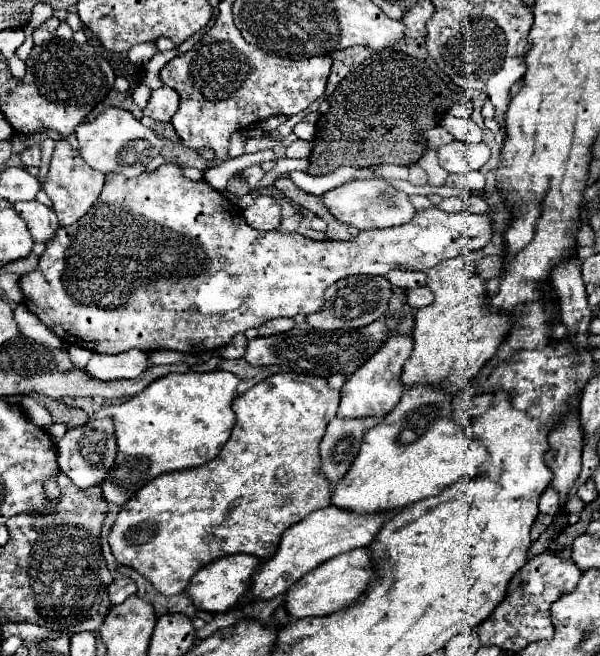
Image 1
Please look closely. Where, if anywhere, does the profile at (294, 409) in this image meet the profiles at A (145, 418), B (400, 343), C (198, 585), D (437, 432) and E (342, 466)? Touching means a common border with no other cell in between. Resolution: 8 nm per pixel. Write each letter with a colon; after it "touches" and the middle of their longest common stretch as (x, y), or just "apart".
A: touches (193, 467)
B: touches (339, 403)
C: touches (220, 558)
D: touches (330, 494)
E: touches (320, 454)

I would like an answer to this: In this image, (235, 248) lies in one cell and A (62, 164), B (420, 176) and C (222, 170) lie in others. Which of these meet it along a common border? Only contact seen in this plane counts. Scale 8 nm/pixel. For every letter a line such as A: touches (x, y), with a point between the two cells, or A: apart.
A: touches (91, 205)
B: apart
C: touches (212, 186)

